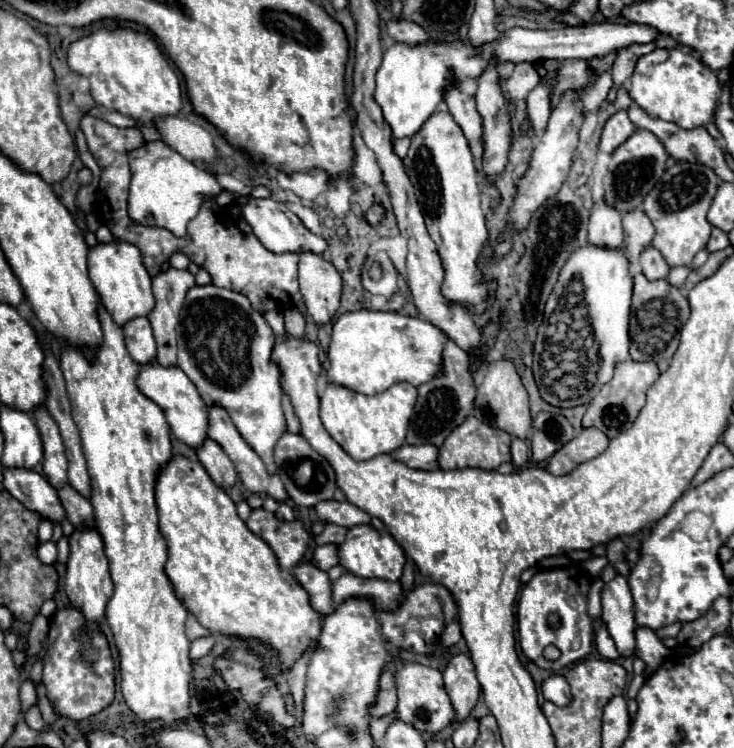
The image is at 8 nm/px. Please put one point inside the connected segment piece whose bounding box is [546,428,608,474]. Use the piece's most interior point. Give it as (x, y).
(590, 442)

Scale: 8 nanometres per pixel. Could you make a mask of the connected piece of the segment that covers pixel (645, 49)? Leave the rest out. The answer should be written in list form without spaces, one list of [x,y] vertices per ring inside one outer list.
[[[644,44],[644,46],[628,46],[628,50],[620,50],[616,54],[616,60],[612,64],[612,88],[608,92],[608,102],[616,100],[616,92],[618,88],[632,76],[634,72],[634,64],[642,54],[648,54],[654,50],[654,44]]]

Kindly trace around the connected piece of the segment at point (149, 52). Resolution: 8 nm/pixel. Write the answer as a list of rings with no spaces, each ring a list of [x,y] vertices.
[[[130,28],[120,30],[98,30],[88,38],[70,44],[68,66],[90,80],[90,92],[96,104],[116,110],[140,126],[154,128],[158,118],[168,114],[178,114],[182,110],[180,100],[180,80],[176,72],[168,66],[160,48],[146,34],[134,32]]]

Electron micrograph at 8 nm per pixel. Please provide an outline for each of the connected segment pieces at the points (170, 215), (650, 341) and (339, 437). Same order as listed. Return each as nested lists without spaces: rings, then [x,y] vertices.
[[[152,140],[140,146],[140,150],[128,150],[128,162],[132,170],[128,212],[134,222],[144,226],[160,226],[176,236],[184,236],[186,224],[198,214],[202,202],[224,192],[214,174],[180,156],[164,140]]]
[[[644,274],[634,276],[632,314],[630,314],[630,356],[636,362],[672,360],[680,342],[680,330],[690,316],[688,300],[682,290],[670,286],[666,280],[650,282]]]
[[[398,382],[382,394],[364,396],[348,388],[328,384],[320,396],[320,418],[328,434],[354,460],[370,460],[378,454],[388,454],[404,444],[410,414],[416,402],[416,388],[408,382]]]

